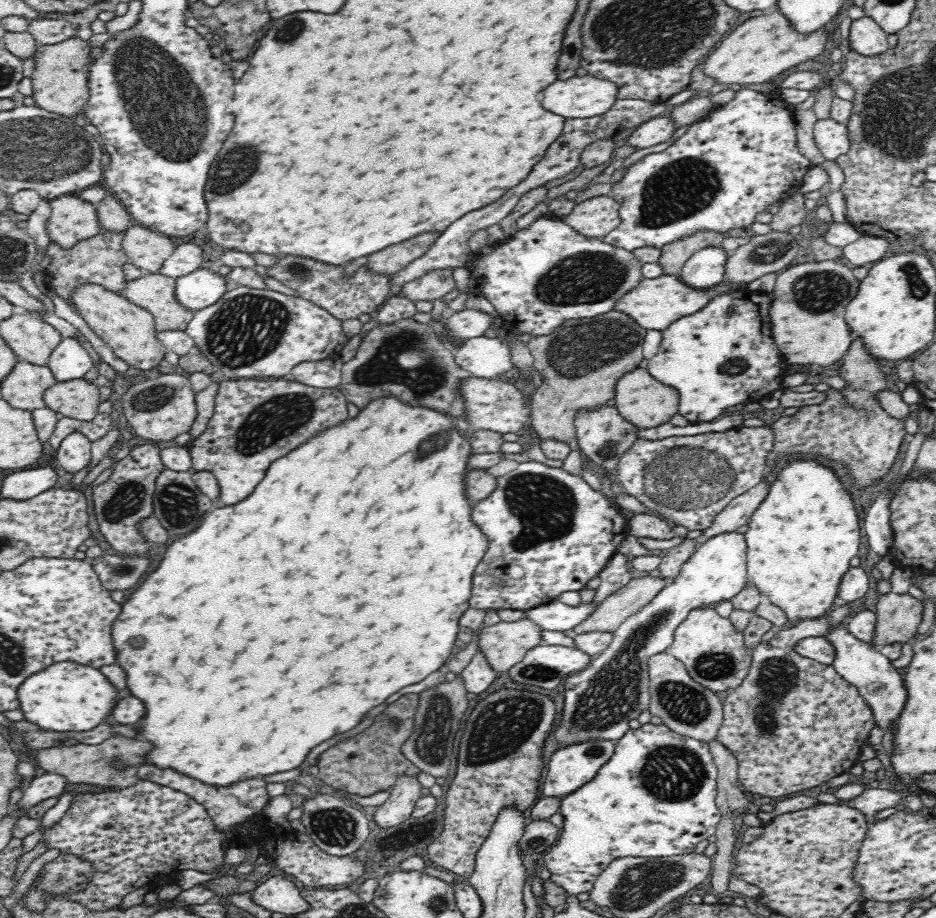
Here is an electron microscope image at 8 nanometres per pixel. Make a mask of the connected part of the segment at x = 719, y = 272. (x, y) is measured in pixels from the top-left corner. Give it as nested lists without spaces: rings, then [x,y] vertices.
[[[708,246],[686,260],[679,278],[694,288],[710,288],[724,280],[726,253],[722,246]]]

